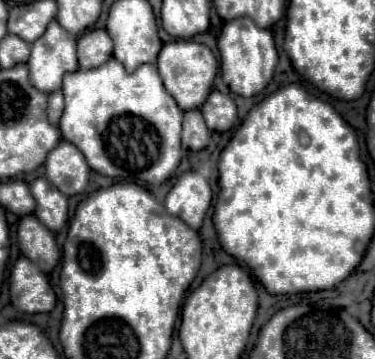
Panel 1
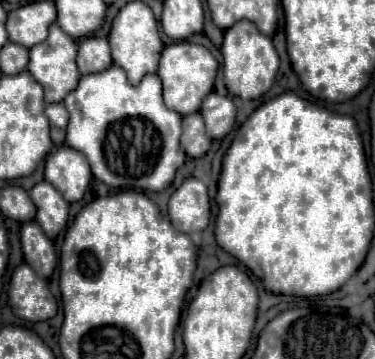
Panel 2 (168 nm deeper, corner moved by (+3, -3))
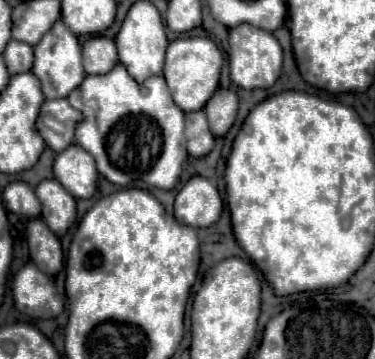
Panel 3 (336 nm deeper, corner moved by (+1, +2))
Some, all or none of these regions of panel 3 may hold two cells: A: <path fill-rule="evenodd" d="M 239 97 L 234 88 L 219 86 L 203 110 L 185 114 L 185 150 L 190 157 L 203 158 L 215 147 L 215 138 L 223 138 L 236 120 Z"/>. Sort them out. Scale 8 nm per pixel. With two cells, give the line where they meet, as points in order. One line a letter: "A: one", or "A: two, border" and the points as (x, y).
A: two, border (203, 110), (202, 112), (209, 124), (210, 132), (215, 137)

